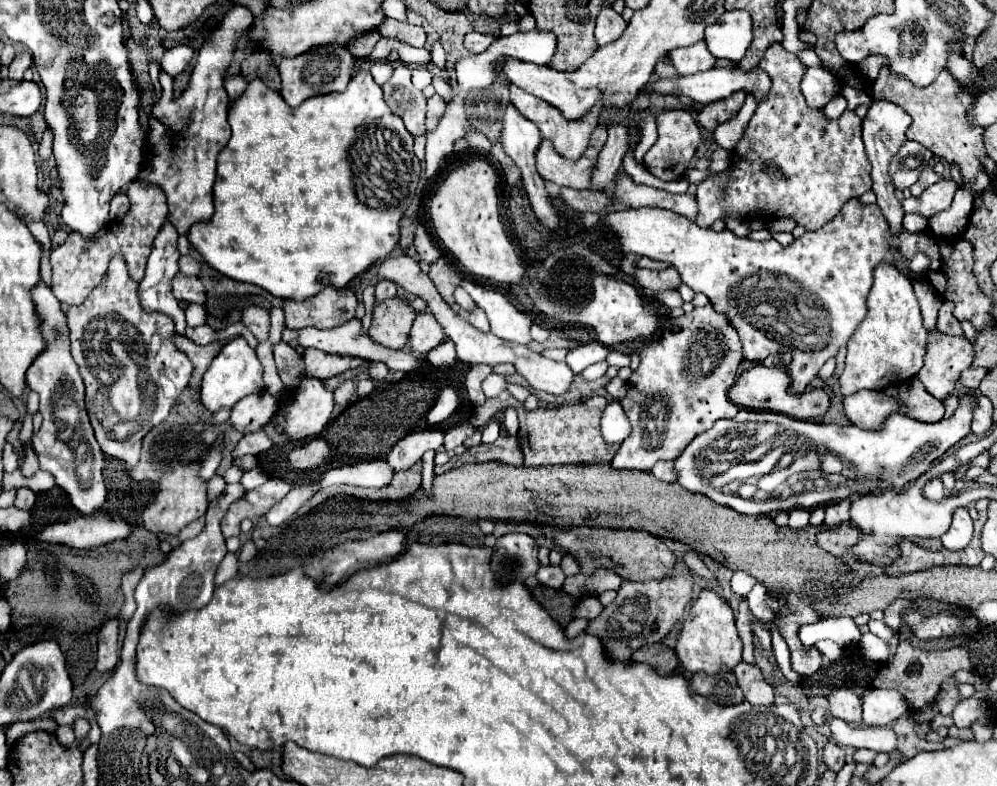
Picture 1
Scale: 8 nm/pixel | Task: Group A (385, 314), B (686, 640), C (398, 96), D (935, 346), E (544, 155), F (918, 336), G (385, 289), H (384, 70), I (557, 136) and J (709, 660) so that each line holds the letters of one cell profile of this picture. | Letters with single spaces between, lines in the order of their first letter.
A
B J
C
D
E
F
G
H
I

